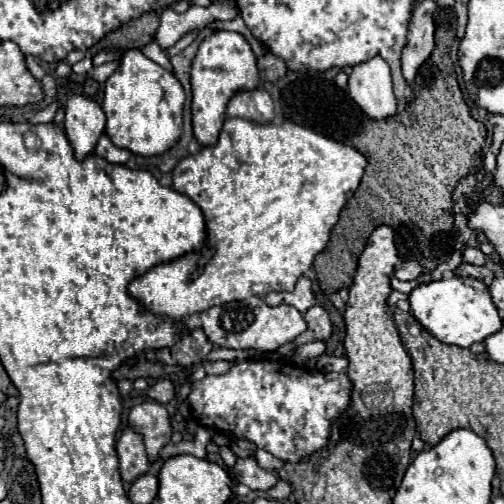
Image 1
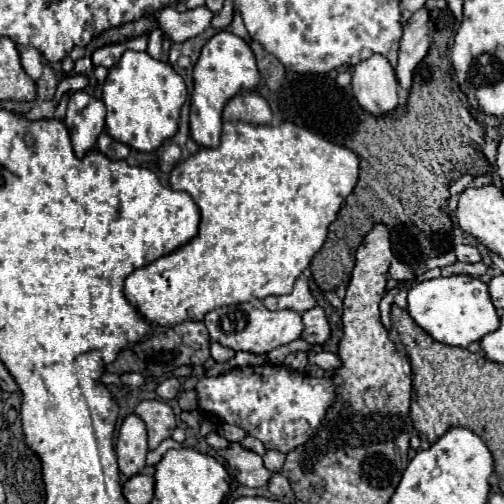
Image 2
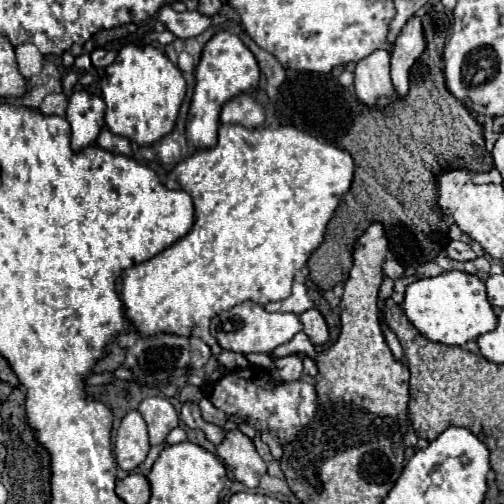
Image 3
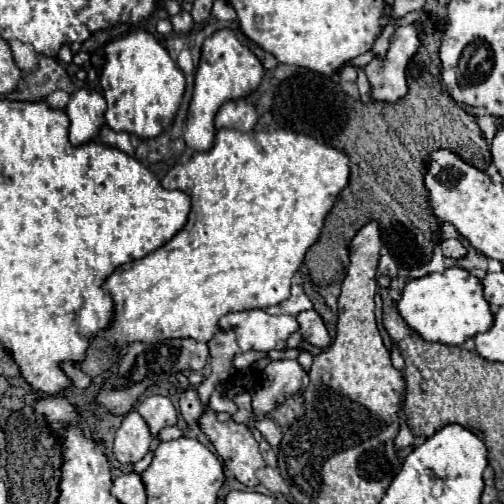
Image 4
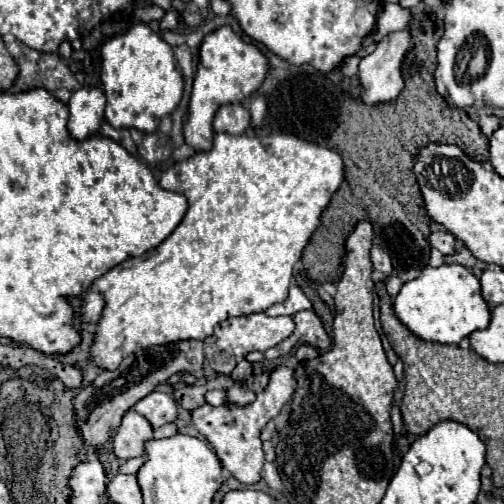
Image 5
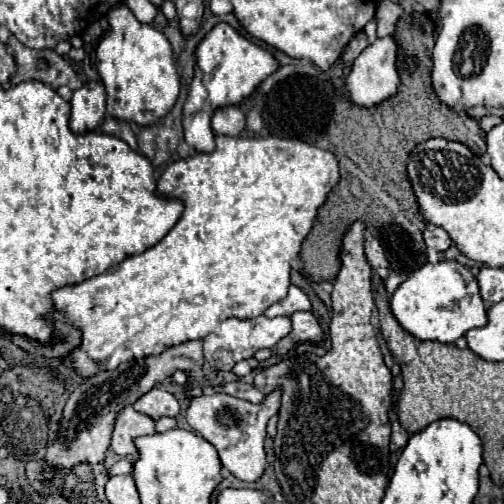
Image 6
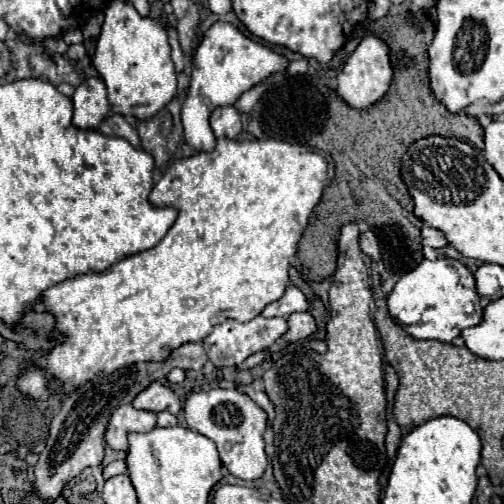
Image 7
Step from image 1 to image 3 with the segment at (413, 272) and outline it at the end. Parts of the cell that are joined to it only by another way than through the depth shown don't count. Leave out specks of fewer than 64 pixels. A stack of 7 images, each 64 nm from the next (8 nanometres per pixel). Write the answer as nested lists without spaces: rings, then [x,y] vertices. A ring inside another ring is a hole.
[[[386,258],[386,262],[384,262],[384,274],[386,274],[388,278],[396,280],[396,278],[402,278],[402,276],[404,276],[404,268],[402,268],[396,260]]]

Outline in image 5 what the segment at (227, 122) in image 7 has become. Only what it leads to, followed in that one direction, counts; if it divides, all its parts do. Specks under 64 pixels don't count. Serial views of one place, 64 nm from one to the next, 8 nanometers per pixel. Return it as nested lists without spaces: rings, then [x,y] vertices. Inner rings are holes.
[[[224,104],[214,116],[214,130],[228,134],[244,134],[250,126],[250,112],[240,104]]]

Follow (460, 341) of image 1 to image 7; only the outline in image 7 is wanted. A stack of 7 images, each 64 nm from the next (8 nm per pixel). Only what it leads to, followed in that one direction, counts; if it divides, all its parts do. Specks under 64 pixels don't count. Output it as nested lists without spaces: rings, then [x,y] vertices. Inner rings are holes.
[[[438,258],[434,262],[424,260],[418,268],[404,274],[398,280],[396,288],[392,290],[392,294],[388,296],[388,312],[396,320],[396,324],[400,328],[404,328],[412,338],[438,340],[438,342],[452,342],[456,336],[460,336],[460,332],[464,328],[480,324],[480,320],[484,316],[484,310],[480,306],[480,296],[476,292],[474,274],[464,264],[460,264],[458,260],[452,260],[452,258]]]

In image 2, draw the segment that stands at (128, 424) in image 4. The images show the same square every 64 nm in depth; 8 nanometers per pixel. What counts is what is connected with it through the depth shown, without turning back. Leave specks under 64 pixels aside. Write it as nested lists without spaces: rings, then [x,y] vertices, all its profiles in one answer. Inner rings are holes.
[[[130,414],[124,420],[116,440],[116,454],[118,454],[120,472],[126,478],[132,478],[146,466],[146,454],[148,454],[146,426],[138,416]]]

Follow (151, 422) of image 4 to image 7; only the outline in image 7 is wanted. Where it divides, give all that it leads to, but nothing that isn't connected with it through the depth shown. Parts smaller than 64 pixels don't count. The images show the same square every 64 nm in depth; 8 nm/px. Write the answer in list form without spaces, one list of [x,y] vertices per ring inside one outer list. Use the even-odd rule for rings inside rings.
[[[152,382],[146,390],[142,390],[134,402],[132,402],[134,408],[138,410],[148,410],[148,412],[170,412],[170,414],[178,414],[180,412],[180,400],[178,396],[162,386],[160,382]]]

